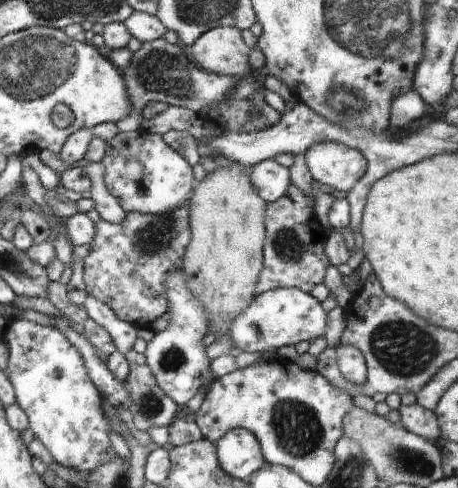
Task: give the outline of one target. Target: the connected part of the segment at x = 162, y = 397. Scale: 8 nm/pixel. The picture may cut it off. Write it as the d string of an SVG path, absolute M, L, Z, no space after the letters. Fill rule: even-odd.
M130 348L124 357L129 363L126 380L132 396L129 410L134 427L146 433L153 425L169 427L170 421L183 411L182 408L160 389L144 354Z

